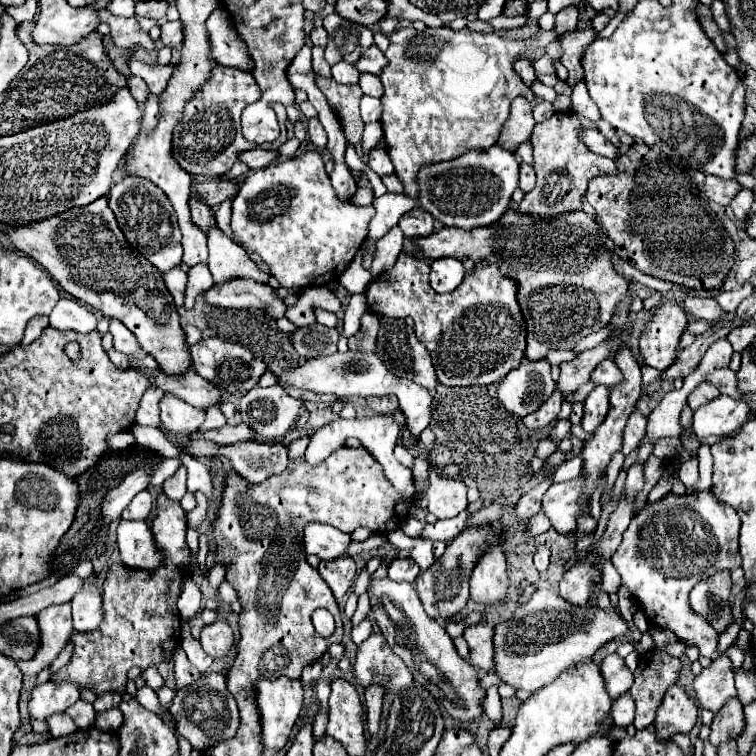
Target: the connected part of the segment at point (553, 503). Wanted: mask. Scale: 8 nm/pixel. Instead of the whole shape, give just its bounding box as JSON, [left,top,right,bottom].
[543,474,591,536]

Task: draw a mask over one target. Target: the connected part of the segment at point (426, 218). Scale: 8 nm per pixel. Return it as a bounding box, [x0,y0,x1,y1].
[399,208,433,238]

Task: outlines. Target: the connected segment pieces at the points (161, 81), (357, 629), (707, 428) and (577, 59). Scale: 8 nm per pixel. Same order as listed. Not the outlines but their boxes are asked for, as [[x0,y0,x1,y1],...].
[[127,58,173,94],[353,620,371,644],[693,396,749,438],[561,28,595,86]]

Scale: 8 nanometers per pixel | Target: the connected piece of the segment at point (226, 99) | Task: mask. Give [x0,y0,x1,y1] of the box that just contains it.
[173,68,287,178]

